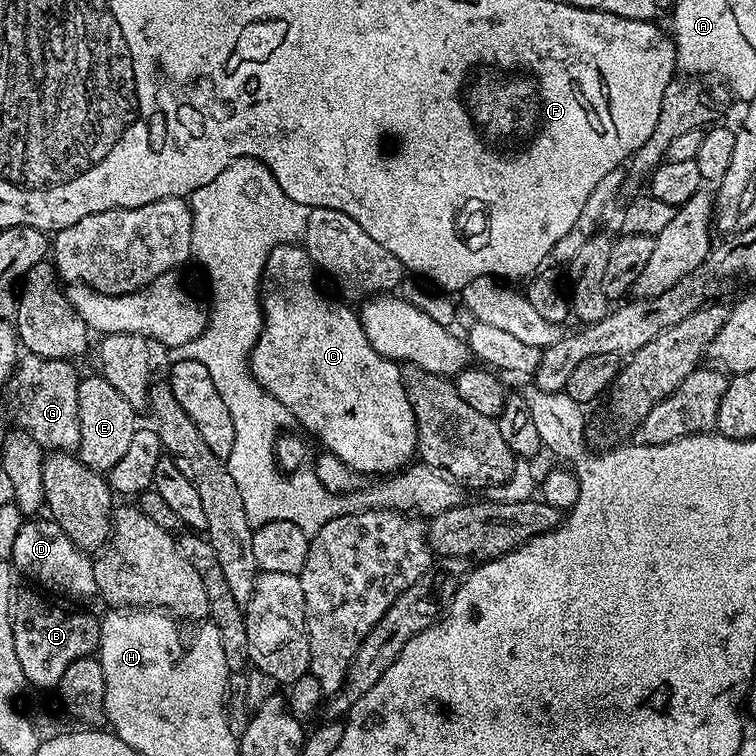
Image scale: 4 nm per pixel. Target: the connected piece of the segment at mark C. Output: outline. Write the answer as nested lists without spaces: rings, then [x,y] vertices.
[[[299,243],[283,244],[278,246],[270,254],[270,258],[264,267],[262,277],[262,315],[264,326],[260,329],[260,337],[256,339],[256,345],[252,348],[250,357],[250,371],[256,377],[257,382],[273,396],[282,406],[286,406],[289,417],[296,420],[308,432],[313,432],[318,439],[324,443],[323,447],[327,451],[334,453],[345,466],[352,469],[353,473],[360,472],[390,472],[396,474],[401,471],[417,455],[416,450],[416,419],[414,410],[410,410],[410,398],[406,398],[406,390],[402,382],[402,368],[395,360],[388,360],[366,338],[366,332],[362,330],[359,315],[352,312],[344,304],[339,304],[336,300],[331,300],[326,293],[320,289],[320,284],[316,281],[318,269],[316,263],[310,258],[310,254]]]

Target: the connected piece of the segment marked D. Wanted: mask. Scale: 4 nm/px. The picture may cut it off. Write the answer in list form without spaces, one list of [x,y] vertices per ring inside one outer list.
[[[28,518],[21,523],[18,538],[14,538],[10,563],[17,573],[29,576],[64,596],[97,595],[94,582],[93,557],[85,549],[78,547],[70,538],[66,538],[66,530],[58,526],[51,518]]]

